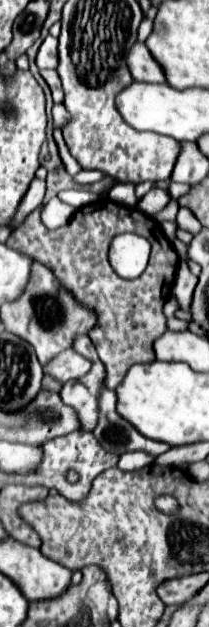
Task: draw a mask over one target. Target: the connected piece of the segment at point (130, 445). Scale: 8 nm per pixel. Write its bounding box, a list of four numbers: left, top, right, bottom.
[93,389,169,457]

